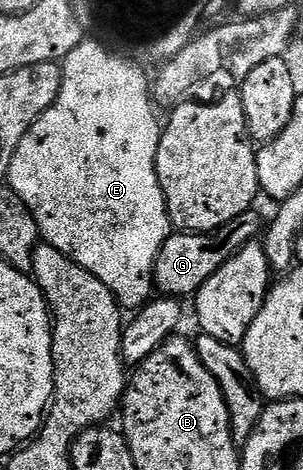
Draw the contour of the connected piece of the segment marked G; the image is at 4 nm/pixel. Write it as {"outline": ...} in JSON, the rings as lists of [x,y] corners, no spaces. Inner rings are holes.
{"outline":[[[249,210],[210,233],[168,235],[165,245],[161,245],[155,257],[153,283],[158,294],[163,297],[194,296],[201,289],[201,285],[205,285],[205,281],[209,281],[209,277],[213,277],[213,273],[217,273],[221,265],[225,265],[225,261],[232,259],[246,243],[252,242],[260,234],[259,219],[255,214],[254,210]]]}

